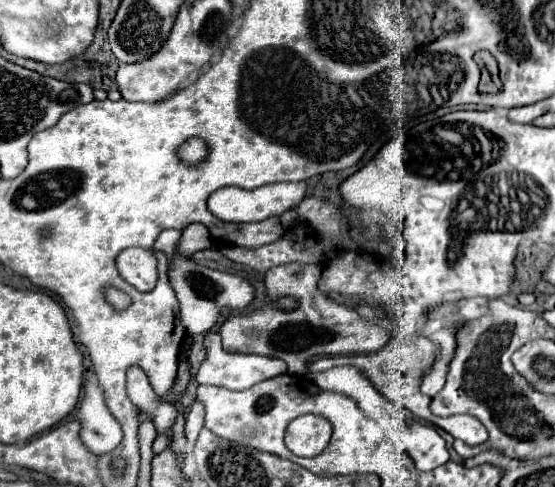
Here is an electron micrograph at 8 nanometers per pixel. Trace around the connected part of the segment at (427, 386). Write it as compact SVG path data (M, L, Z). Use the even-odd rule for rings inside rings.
M440 357L434 361L434 367L424 375L422 381L422 393L428 397L434 397L436 393L442 391L444 383L446 383L446 371L448 371L448 363L440 363Z

